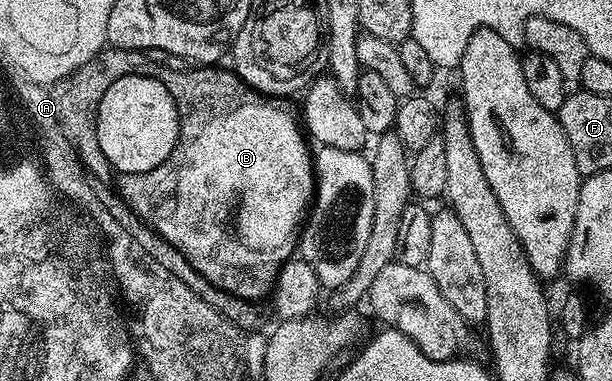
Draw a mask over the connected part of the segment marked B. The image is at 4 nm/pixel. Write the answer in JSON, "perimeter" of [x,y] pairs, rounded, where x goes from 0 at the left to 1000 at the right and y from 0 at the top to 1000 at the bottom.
{"perimeter":[[[173,123],[142,173],[181,186],[183,210],[216,197],[245,202],[268,220],[284,255],[294,302],[291,370],[258,446],[281,488],[281,543],[288,554],[301,543],[294,575],[314,575],[314,596],[307,596],[314,606],[310,696],[320,690],[320,648],[333,648],[346,606],[366,617],[366,659],[386,659],[394,706],[412,680],[435,685],[461,656],[484,583],[498,572],[515,504],[513,412],[505,373],[489,320],[471,312],[462,273],[448,273],[453,268],[443,252],[413,236],[377,178],[363,181],[359,171],[327,171],[294,189],[247,163],[232,134]]]}

